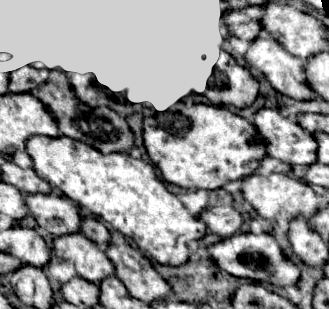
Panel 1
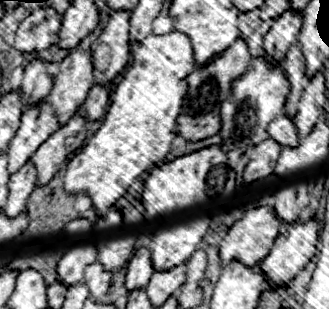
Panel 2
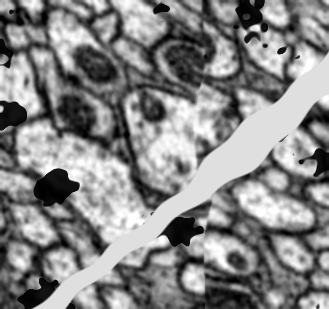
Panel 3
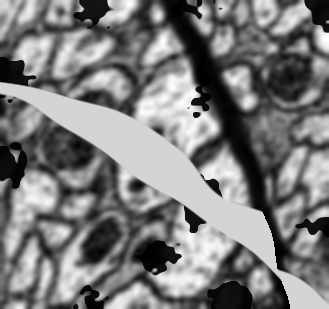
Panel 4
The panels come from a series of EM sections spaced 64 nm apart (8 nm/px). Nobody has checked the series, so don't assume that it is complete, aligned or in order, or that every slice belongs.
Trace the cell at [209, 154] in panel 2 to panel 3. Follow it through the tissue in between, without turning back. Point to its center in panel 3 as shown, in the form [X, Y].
[176, 144]

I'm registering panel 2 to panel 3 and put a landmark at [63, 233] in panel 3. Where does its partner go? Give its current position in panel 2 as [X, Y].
[77, 107]

